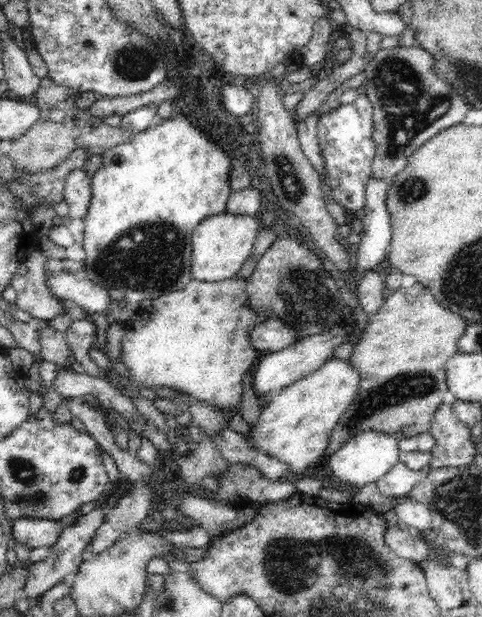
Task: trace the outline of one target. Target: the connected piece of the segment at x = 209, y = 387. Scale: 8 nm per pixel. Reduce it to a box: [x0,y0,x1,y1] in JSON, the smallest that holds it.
[120,278,271,436]

